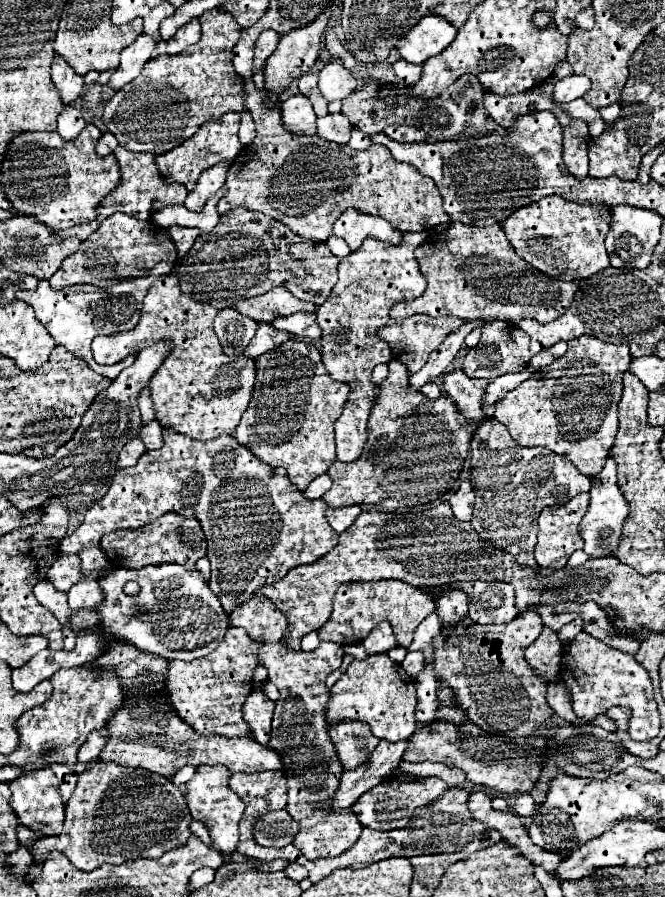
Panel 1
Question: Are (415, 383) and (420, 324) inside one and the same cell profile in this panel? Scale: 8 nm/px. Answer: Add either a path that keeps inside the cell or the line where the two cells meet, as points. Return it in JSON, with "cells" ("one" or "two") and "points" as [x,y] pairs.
{"cells":"two","points":[[411,374],[420,371],[429,361],[432,351],[435,351],[444,342],[444,339],[458,329],[464,321]]}

